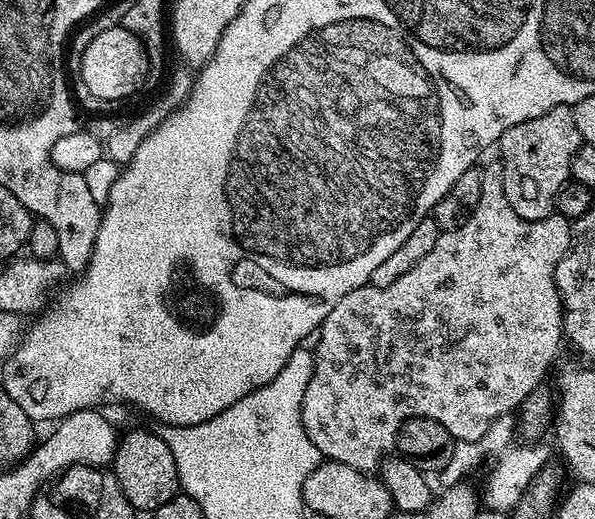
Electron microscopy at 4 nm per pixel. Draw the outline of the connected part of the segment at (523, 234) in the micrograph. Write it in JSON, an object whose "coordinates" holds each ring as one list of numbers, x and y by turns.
{"coordinates":[[484,173,483,191,481,200,473,212,473,216,465,224,461,224,456,230,445,230,440,233,437,245,429,256,423,257,410,272,405,272,398,280,388,286,366,285,349,292,349,296,341,296,337,300,337,308,325,316,322,326,317,331,319,343,313,346,315,355,315,367,313,376,305,390,303,397,303,426,307,435,313,440,324,459,349,464,349,468,357,468,364,472,378,471,379,464,384,457,390,455,396,449,399,440,399,429,411,418,429,418,437,420,437,424,445,424,449,432,460,442,484,441,483,437,492,433,492,424,498,418,514,415,522,407,523,401,544,385,543,377,547,369,555,362,559,354,559,341,564,341,563,332,563,298,559,294,559,288,555,283,555,273,561,260,571,249,573,241,573,226,562,214,556,212,550,214,540,222,530,222,517,212,509,204,505,196,502,173]]}

